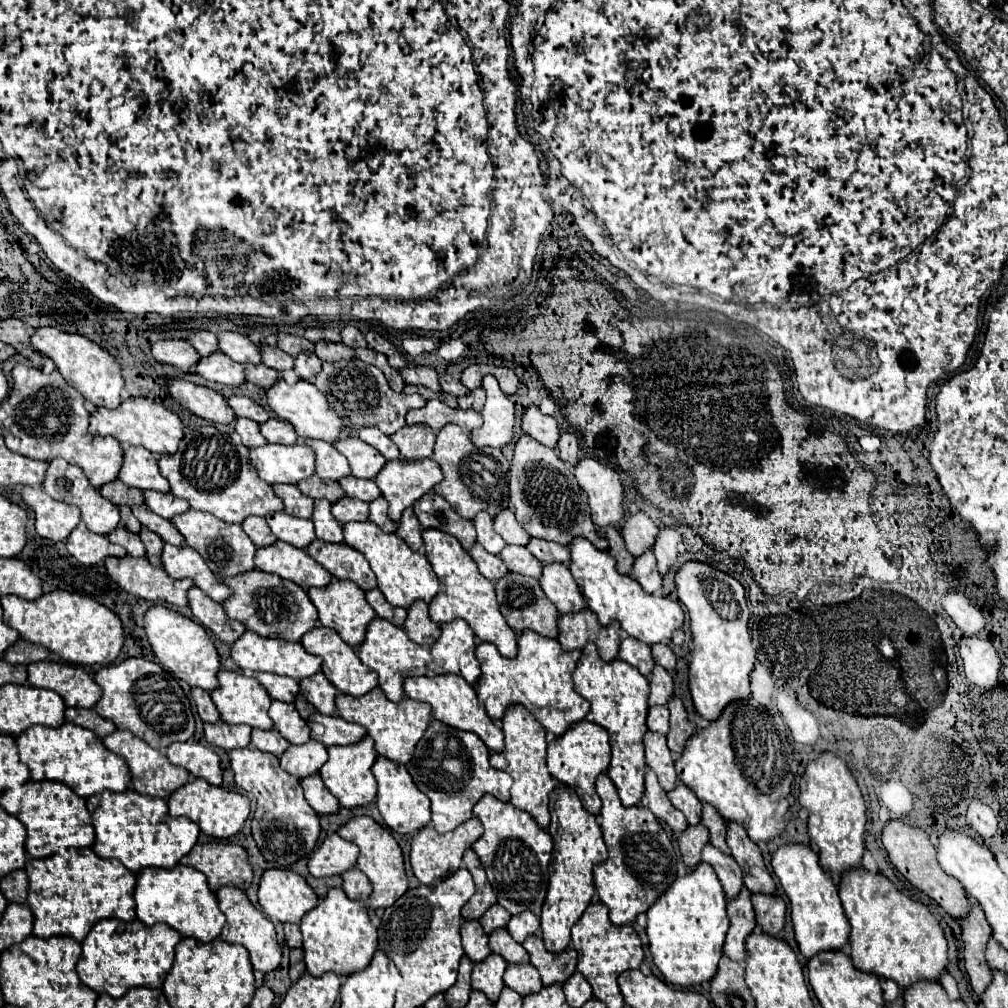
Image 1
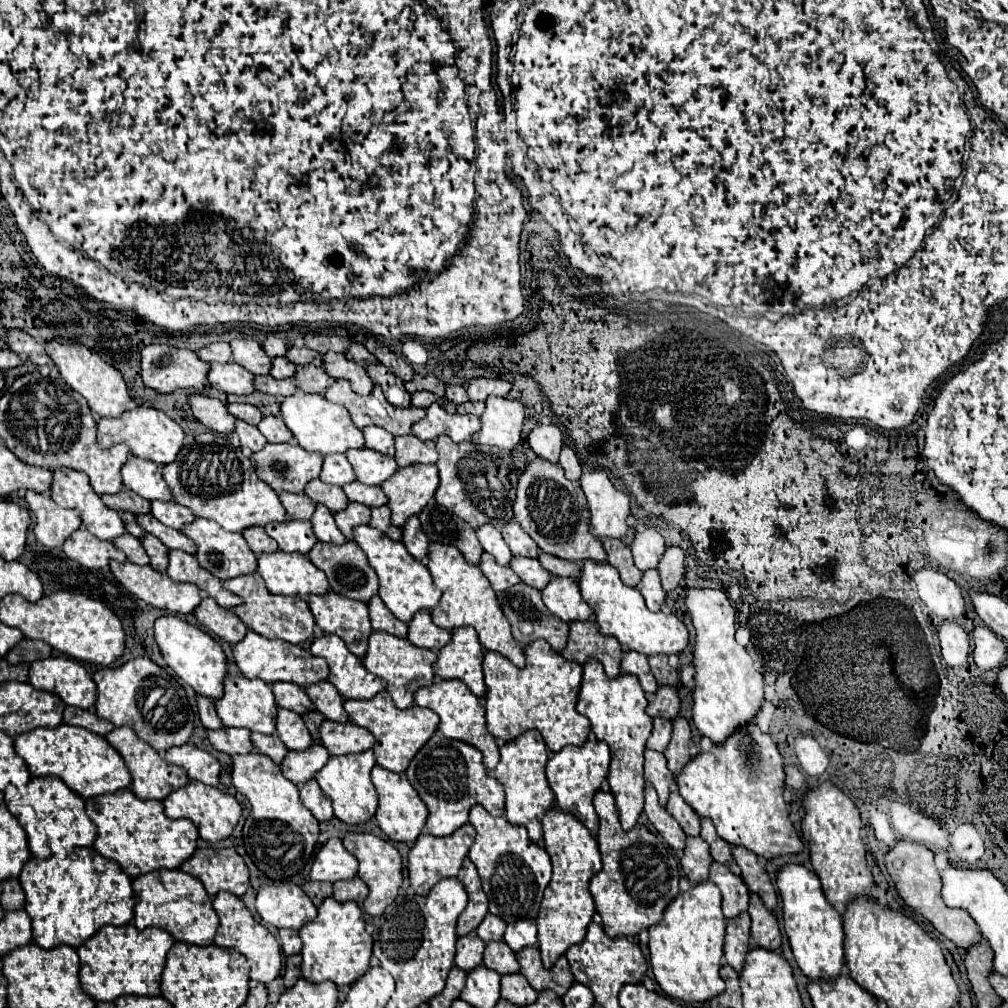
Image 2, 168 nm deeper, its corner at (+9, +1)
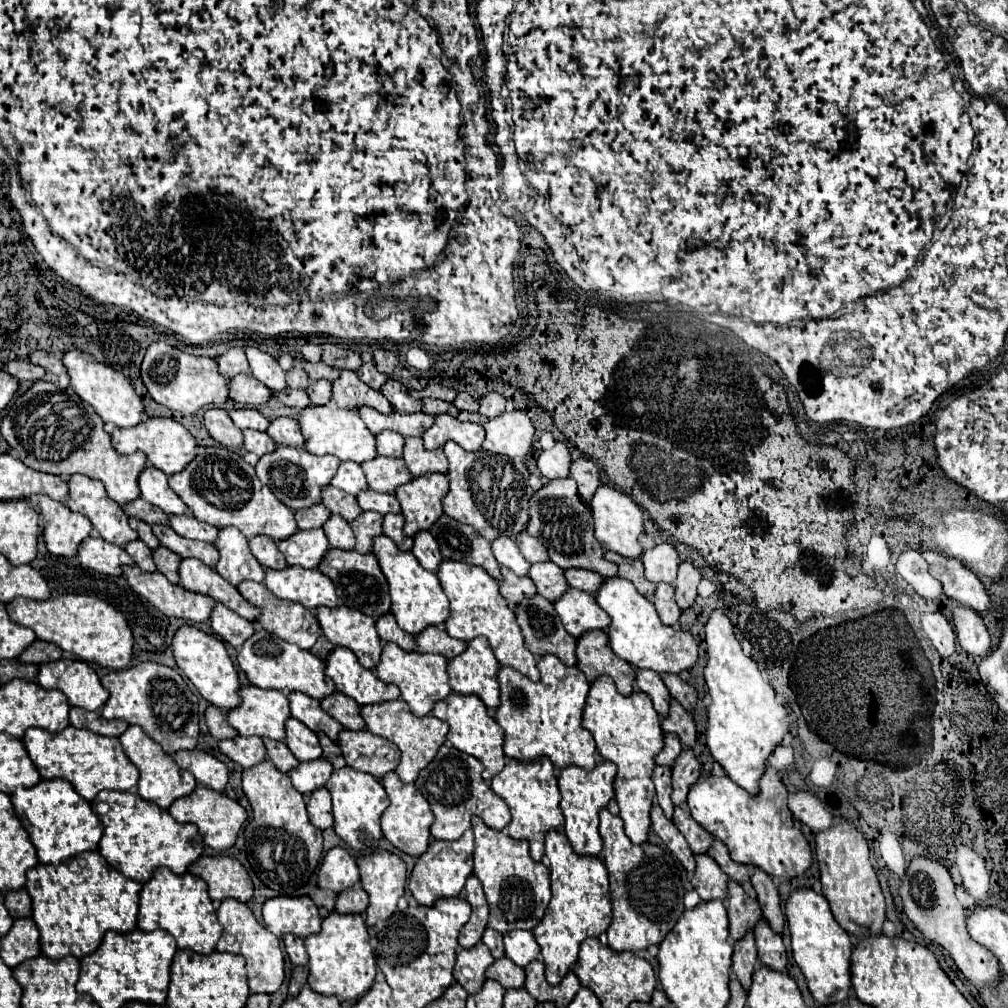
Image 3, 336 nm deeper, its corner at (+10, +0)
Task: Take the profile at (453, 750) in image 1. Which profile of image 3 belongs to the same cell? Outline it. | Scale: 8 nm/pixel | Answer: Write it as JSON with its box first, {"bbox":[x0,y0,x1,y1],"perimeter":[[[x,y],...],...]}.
{"bbox":[415,744,511,840],"perimeter":[[[451,744],[441,746],[433,764],[429,764],[429,768],[421,772],[421,776],[415,782],[415,788],[425,796],[435,814],[435,822],[431,826],[431,836],[435,840],[461,838],[463,832],[469,828],[471,816],[479,816],[493,830],[503,830],[509,824],[511,812],[507,804],[495,792],[491,792],[491,788],[483,782],[481,772],[483,764],[477,758],[459,752]]]}

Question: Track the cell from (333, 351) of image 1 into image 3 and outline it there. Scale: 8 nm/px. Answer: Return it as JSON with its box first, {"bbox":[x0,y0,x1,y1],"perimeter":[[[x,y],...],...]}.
{"bbox":[333,370,393,414],"perimeter":[[[341,370],[341,378],[333,382],[333,400],[345,410],[371,406],[381,414],[393,412],[393,406],[381,392],[375,392],[373,388],[363,384],[357,374],[349,370]]]}

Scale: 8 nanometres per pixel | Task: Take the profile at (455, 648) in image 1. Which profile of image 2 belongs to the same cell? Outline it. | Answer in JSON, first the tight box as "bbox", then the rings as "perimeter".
{"bbox":[432,627,486,697],"perimeter":[[[458,627],[450,635],[452,639],[438,651],[432,663],[434,675],[442,679],[460,679],[476,697],[482,697],[486,691],[482,683],[484,649],[478,643],[476,631],[472,627]]]}

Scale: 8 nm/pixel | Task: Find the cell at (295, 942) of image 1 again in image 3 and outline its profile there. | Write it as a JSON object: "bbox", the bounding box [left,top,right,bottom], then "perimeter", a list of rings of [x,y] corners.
{"bbox":[285,936,307,966],"perimeter":[[[285,936],[285,950],[289,954],[289,960],[295,964],[295,966],[305,966],[307,964],[307,950],[305,950],[305,944],[301,938],[297,936]]]}

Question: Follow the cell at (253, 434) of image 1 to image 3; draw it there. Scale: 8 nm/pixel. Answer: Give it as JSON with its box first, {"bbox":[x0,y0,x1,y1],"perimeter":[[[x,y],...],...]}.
{"bbox":[243,430,277,456],"perimeter":[[[243,430],[245,436],[245,450],[253,452],[257,456],[265,456],[269,452],[277,450],[277,444],[269,440],[267,432],[257,432],[257,430]]]}

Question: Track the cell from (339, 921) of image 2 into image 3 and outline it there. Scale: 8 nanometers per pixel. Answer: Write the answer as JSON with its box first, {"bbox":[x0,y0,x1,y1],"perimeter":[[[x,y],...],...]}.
{"bbox":[305,912,377,1000],"perimeter":[[[331,912],[323,920],[319,934],[305,938],[305,946],[309,954],[311,990],[325,996],[337,996],[339,1000],[357,1000],[371,988],[377,972],[377,962],[369,944],[367,926],[359,914]]]}

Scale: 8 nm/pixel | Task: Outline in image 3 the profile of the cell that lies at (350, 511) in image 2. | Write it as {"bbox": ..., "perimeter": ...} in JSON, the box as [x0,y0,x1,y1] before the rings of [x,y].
{"bbox":[351,512,383,554],"perimeter":[[[363,512],[355,522],[351,522],[351,528],[357,536],[355,550],[361,554],[371,554],[373,538],[383,534],[383,516],[379,512]]]}

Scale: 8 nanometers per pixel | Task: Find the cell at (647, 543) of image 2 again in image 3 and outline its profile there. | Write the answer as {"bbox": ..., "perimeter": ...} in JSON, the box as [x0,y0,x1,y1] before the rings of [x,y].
{"bbox":[641,544,681,584],"perimeter":[[[657,544],[655,548],[647,550],[641,560],[645,566],[647,580],[651,580],[655,584],[657,582],[667,582],[667,584],[675,582],[681,558],[671,544]]]}

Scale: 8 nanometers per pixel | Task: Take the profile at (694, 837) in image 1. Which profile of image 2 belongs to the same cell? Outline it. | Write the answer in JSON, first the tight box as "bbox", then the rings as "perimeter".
{"bbox":[680,835,712,885],"perimeter":[[[700,835],[686,837],[686,847],[684,847],[684,855],[680,859],[680,865],[692,885],[708,879],[710,863],[712,863],[712,859],[710,859],[708,843]]]}

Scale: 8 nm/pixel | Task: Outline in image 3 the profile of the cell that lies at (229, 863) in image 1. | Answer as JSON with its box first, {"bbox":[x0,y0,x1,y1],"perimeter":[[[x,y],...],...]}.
{"bbox":[189,856,253,902],"perimeter":[[[201,856],[189,866],[189,872],[203,878],[209,886],[209,896],[217,902],[235,898],[247,902],[253,896],[253,884],[247,870],[229,856]]]}

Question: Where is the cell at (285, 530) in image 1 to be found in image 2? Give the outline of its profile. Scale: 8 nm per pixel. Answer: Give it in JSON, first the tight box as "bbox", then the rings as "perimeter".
{"bbox":[266,521,318,553],"perimeter":[[[284,521],[284,523],[268,523],[266,533],[278,543],[282,551],[298,551],[308,553],[310,547],[318,541],[310,521]]]}

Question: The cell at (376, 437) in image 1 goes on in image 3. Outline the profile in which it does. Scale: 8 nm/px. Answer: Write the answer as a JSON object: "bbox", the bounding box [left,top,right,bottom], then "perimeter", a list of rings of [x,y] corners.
{"bbox":[377,430,405,458],"perimeter":[[[385,430],[377,434],[377,452],[379,456],[391,456],[391,458],[403,458],[403,446],[405,446],[405,436]]]}

